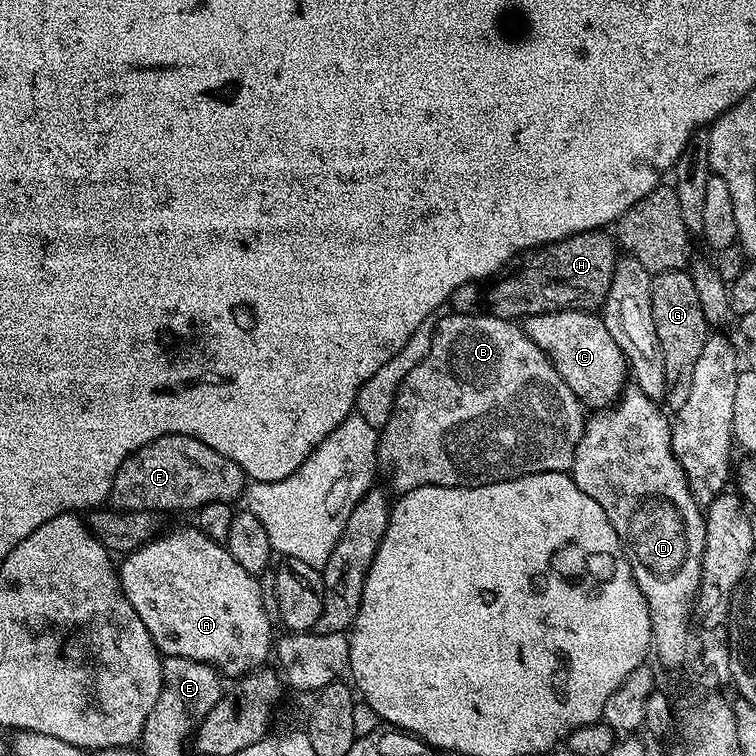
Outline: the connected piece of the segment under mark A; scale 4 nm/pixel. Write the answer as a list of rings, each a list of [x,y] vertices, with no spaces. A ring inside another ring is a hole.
[[[189,526],[189,528],[180,528],[177,532],[166,532],[149,540],[143,548],[137,548],[135,552],[127,553],[121,559],[124,561],[121,564],[119,561],[118,564],[120,589],[124,591],[124,597],[128,599],[130,606],[134,606],[138,618],[142,618],[146,630],[150,630],[150,638],[155,642],[156,647],[160,649],[164,656],[181,656],[182,658],[197,660],[203,664],[212,665],[213,668],[224,674],[227,674],[227,672],[244,674],[249,670],[259,669],[267,661],[264,660],[267,656],[269,659],[270,653],[274,648],[272,624],[268,621],[268,612],[264,609],[264,596],[260,593],[259,583],[261,581],[257,577],[250,575],[246,570],[242,570],[242,566],[238,566],[238,562],[234,562],[234,558],[228,553],[227,547],[221,541],[206,538],[206,534],[202,534],[199,528]]]

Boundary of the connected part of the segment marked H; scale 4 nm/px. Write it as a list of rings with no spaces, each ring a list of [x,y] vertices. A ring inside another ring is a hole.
[[[607,231],[579,232],[523,253],[522,258],[487,280],[458,286],[450,308],[452,312],[487,314],[513,322],[543,312],[596,310],[608,296],[617,259],[617,241]]]

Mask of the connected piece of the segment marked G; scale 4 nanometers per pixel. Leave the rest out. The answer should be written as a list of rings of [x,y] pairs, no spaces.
[[[691,271],[655,273],[652,278],[650,302],[654,330],[658,330],[658,342],[662,346],[662,358],[666,362],[663,403],[669,409],[677,410],[685,405],[686,398],[690,395],[694,366],[697,365],[710,335],[710,325],[702,314],[702,302],[698,302],[698,290],[694,290]]]

